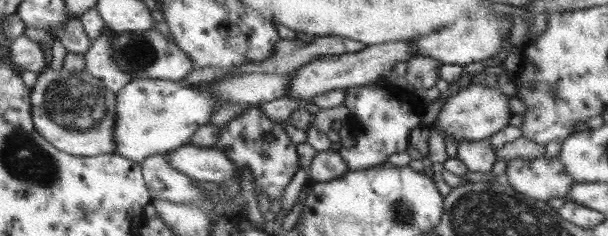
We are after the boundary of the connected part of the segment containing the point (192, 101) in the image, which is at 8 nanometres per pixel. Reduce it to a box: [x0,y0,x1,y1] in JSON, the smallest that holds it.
[116,78,223,162]

